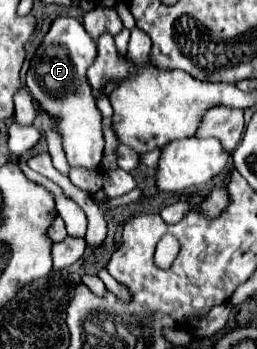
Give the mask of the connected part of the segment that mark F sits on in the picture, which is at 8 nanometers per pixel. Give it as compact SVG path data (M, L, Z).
M57 17L31 59L27 89L39 107L57 121L57 133L61 135L67 161L75 167L99 171L105 149L103 117L95 105L95 93L91 85L87 85L87 69L91 67L91 61L95 61L95 53L95 41L77 19Z

